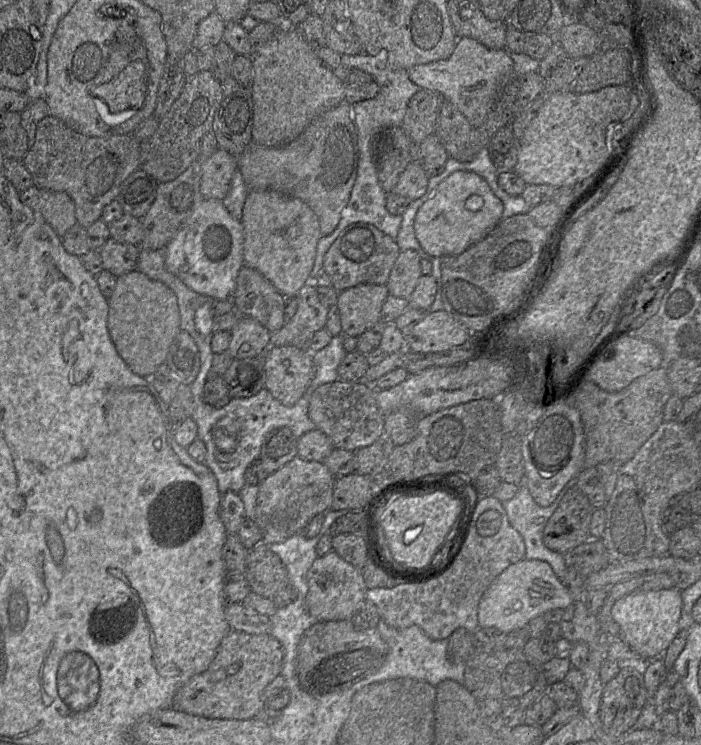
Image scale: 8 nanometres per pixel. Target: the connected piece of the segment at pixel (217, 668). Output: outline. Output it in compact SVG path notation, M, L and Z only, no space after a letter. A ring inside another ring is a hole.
M230 630L218 646L209 667L179 688L172 708L206 718L252 719L266 706L262 692L281 674L283 658L283 647L271 634L255 635Z

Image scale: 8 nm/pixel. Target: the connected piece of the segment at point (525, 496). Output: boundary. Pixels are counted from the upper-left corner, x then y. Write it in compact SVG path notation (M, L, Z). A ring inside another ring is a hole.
M577 477L572 478L560 491L555 501L548 507L540 507L535 503L533 500L527 486L525 484L517 485L519 487L518 492L516 495L508 500L503 501L502 506L507 514L508 520L511 526L521 535L525 544L525 556L524 559L526 560L540 560L548 563L551 568L553 569L555 575L561 579L564 576L565 572L565 564L563 560L563 554L554 552L549 550L543 543L543 532L544 528L555 512L557 507L559 506L561 500L563 499L564 495L567 493L569 489L576 486L577 484Z

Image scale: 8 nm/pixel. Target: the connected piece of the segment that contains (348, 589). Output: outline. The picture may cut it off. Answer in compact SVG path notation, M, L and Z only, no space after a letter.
M333 550L315 559L307 574L307 583L307 611L318 622L350 620L366 600L367 587L362 575L362 569L355 568Z

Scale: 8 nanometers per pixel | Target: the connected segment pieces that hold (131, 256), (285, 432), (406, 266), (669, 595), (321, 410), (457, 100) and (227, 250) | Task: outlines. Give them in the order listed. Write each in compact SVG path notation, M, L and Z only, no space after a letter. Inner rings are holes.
M109 238L99 249L103 270L119 277L137 269L140 246Z
M279 428L270 432L261 446L259 462L271 475L297 457L298 439L289 428Z
M414 250L400 251L386 283L389 295L409 300L421 276L419 254Z
M676 588L635 592L616 600L611 609L612 620L620 628L620 638L643 661L662 657L671 642L680 633L681 614L681 592Z
M337 381L318 387L312 394L308 416L315 429L326 435L333 448L349 452L371 446L384 437L385 414L375 402L374 387L365 381Z
M470 37L457 39L452 54L443 60L414 66L408 70L409 78L421 90L439 94L451 102L473 127L481 126L492 109L502 87L513 76L513 60L506 50L491 50Z
M202 199L176 235L164 248L165 266L193 291L216 299L231 299L243 263L244 233L241 221L233 218L222 200Z

